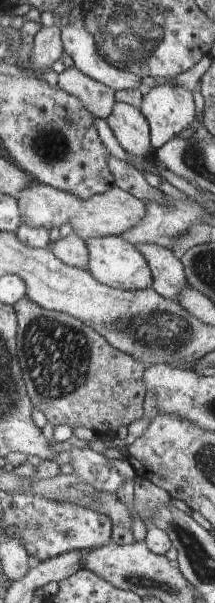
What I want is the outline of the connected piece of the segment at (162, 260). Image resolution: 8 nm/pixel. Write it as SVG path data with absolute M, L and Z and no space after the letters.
M134 244L146 258L152 269L152 287L165 298L178 302L184 286L189 285L184 273L184 265L178 254L158 244Z

